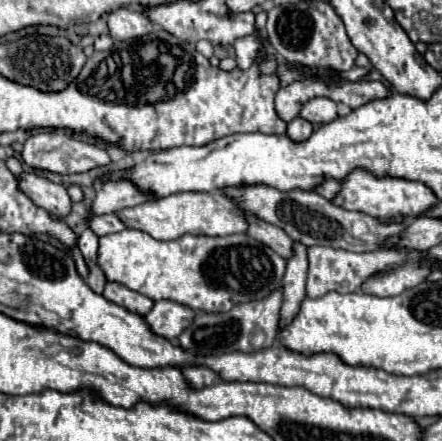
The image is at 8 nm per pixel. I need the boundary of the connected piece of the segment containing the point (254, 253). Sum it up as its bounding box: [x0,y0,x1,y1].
[97,229,285,311]

